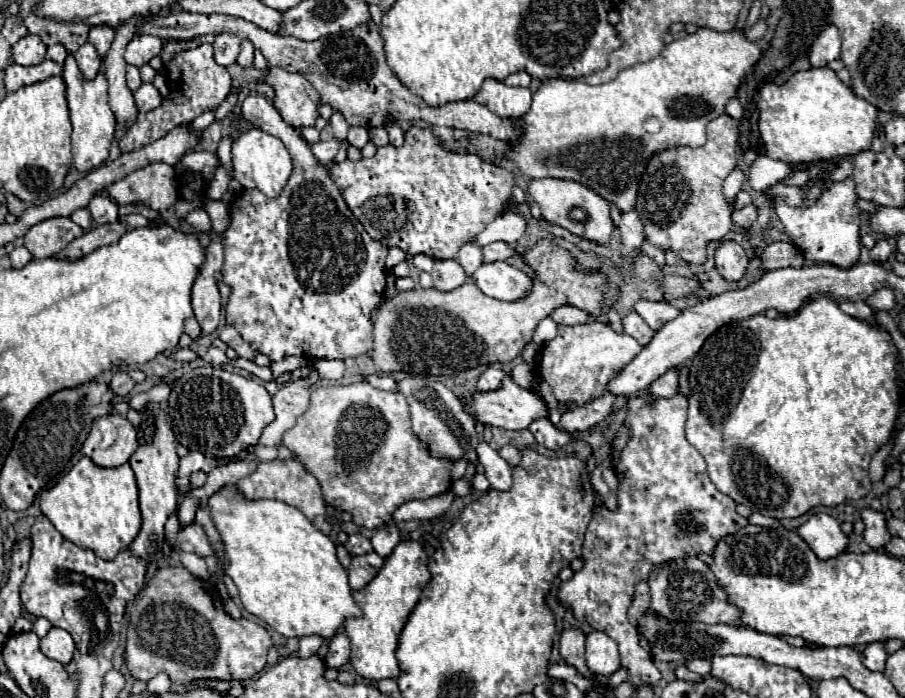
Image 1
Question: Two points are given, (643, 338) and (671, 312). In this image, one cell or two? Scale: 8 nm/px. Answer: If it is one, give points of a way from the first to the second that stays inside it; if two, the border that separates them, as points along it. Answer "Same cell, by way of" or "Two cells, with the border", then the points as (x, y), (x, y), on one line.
Two cells, with the border (634, 311), (637, 312), (647, 322), (647, 325), (649, 325), (649, 327), (652, 327), (656, 332)

